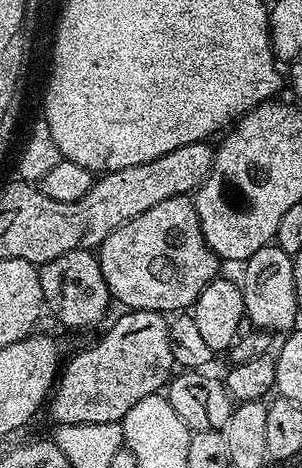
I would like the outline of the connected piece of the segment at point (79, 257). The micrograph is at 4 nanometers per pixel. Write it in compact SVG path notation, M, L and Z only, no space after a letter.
M90 249L63 253L57 259L38 266L38 271L46 312L52 313L67 329L87 329L97 324L106 315L107 308L113 305L99 258Z

